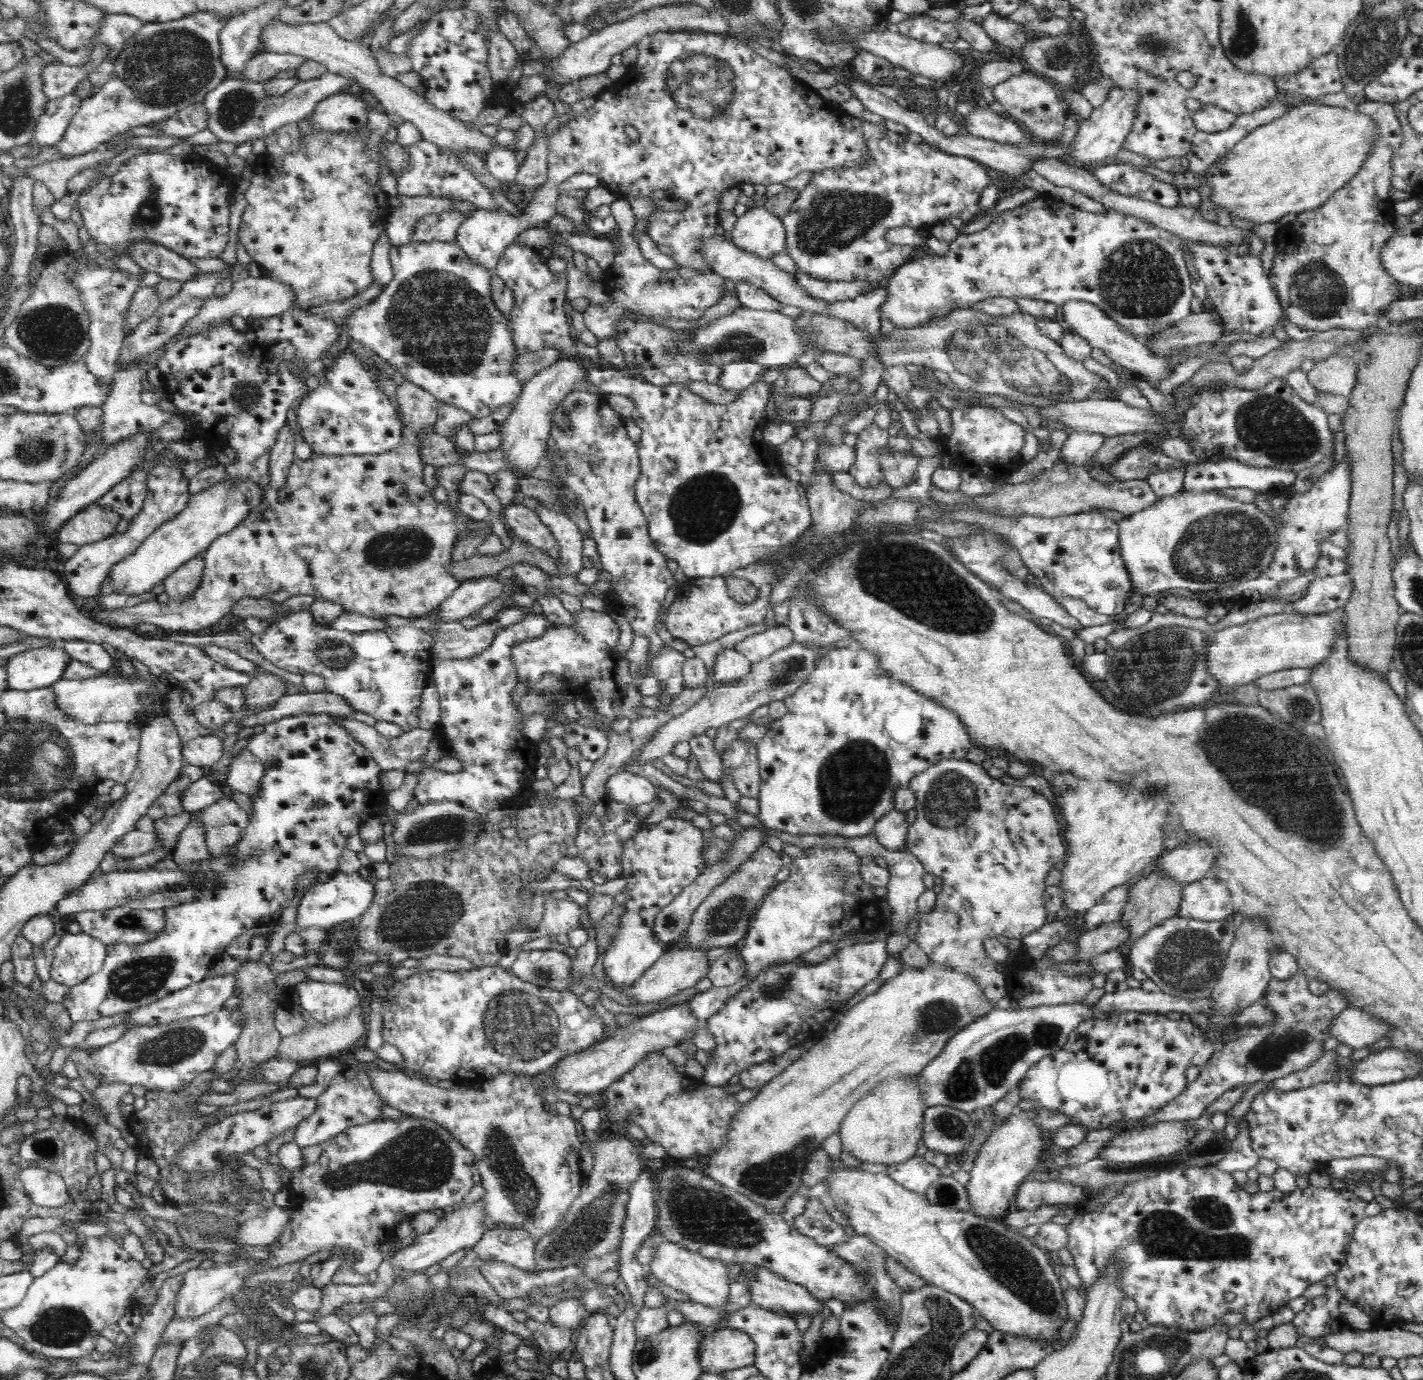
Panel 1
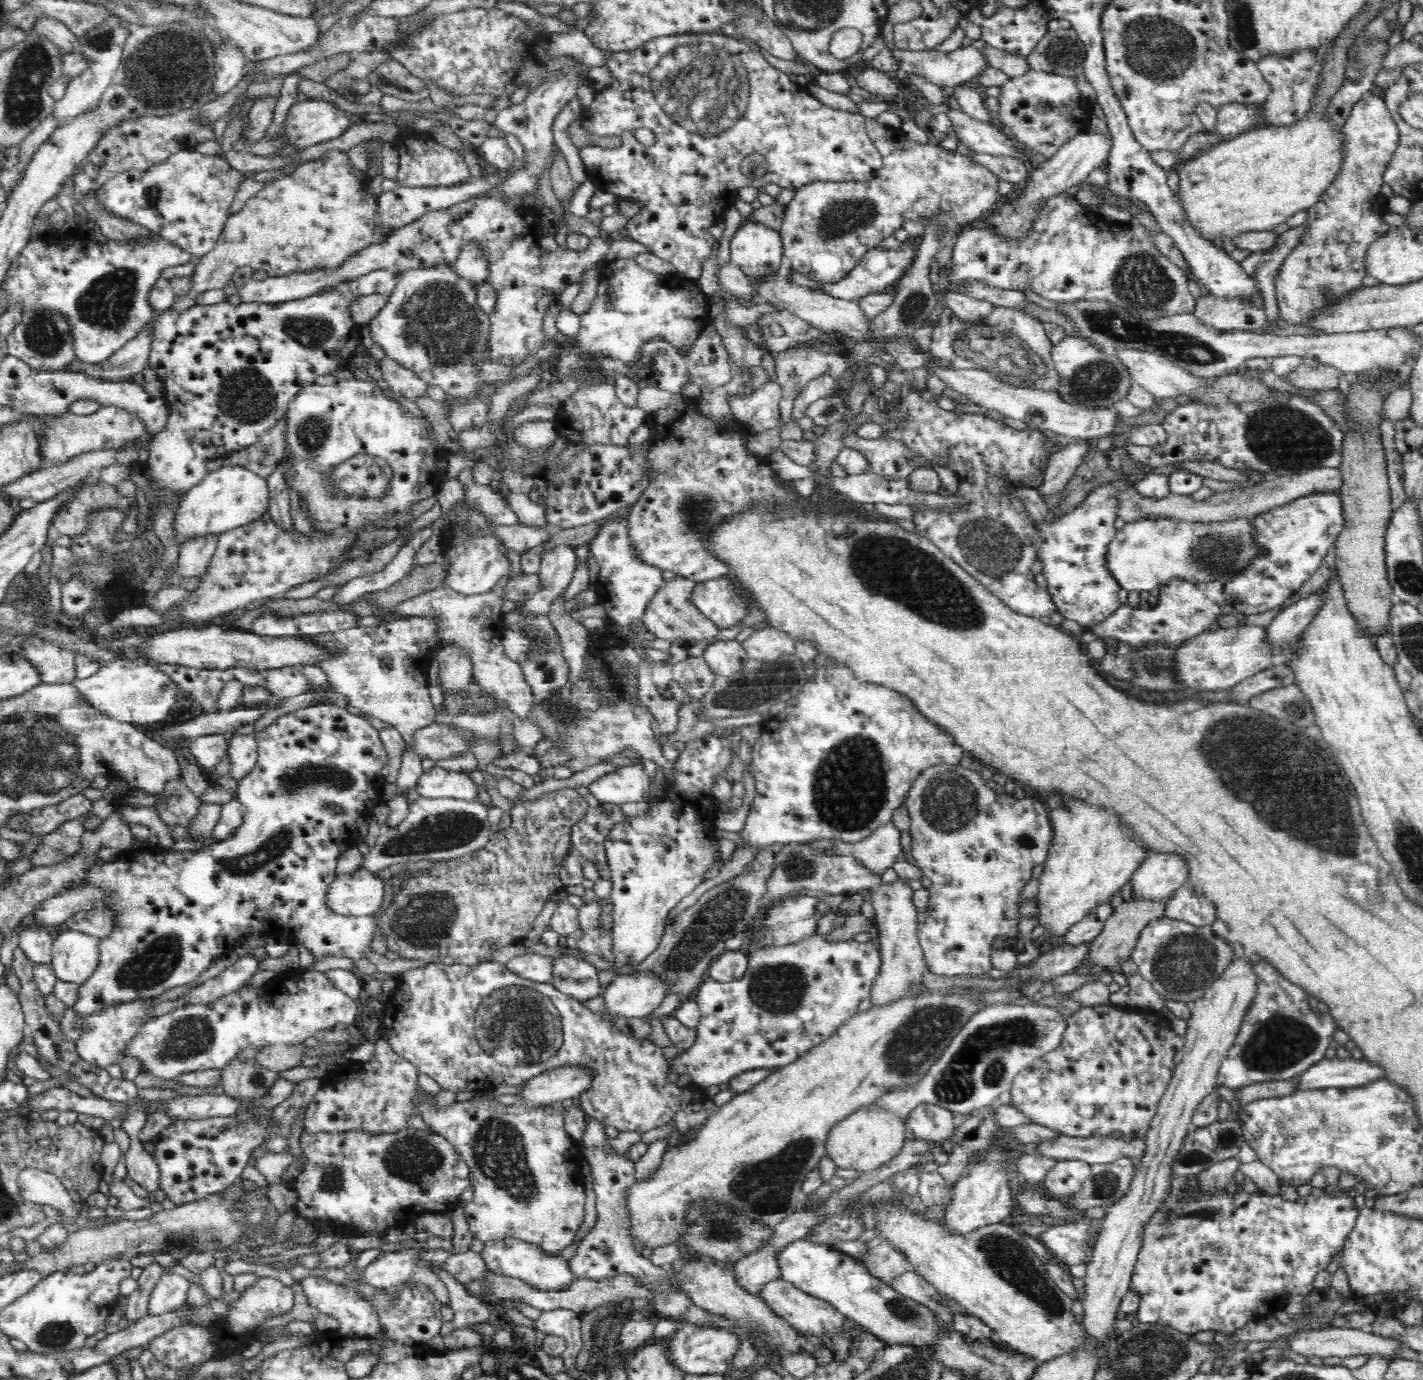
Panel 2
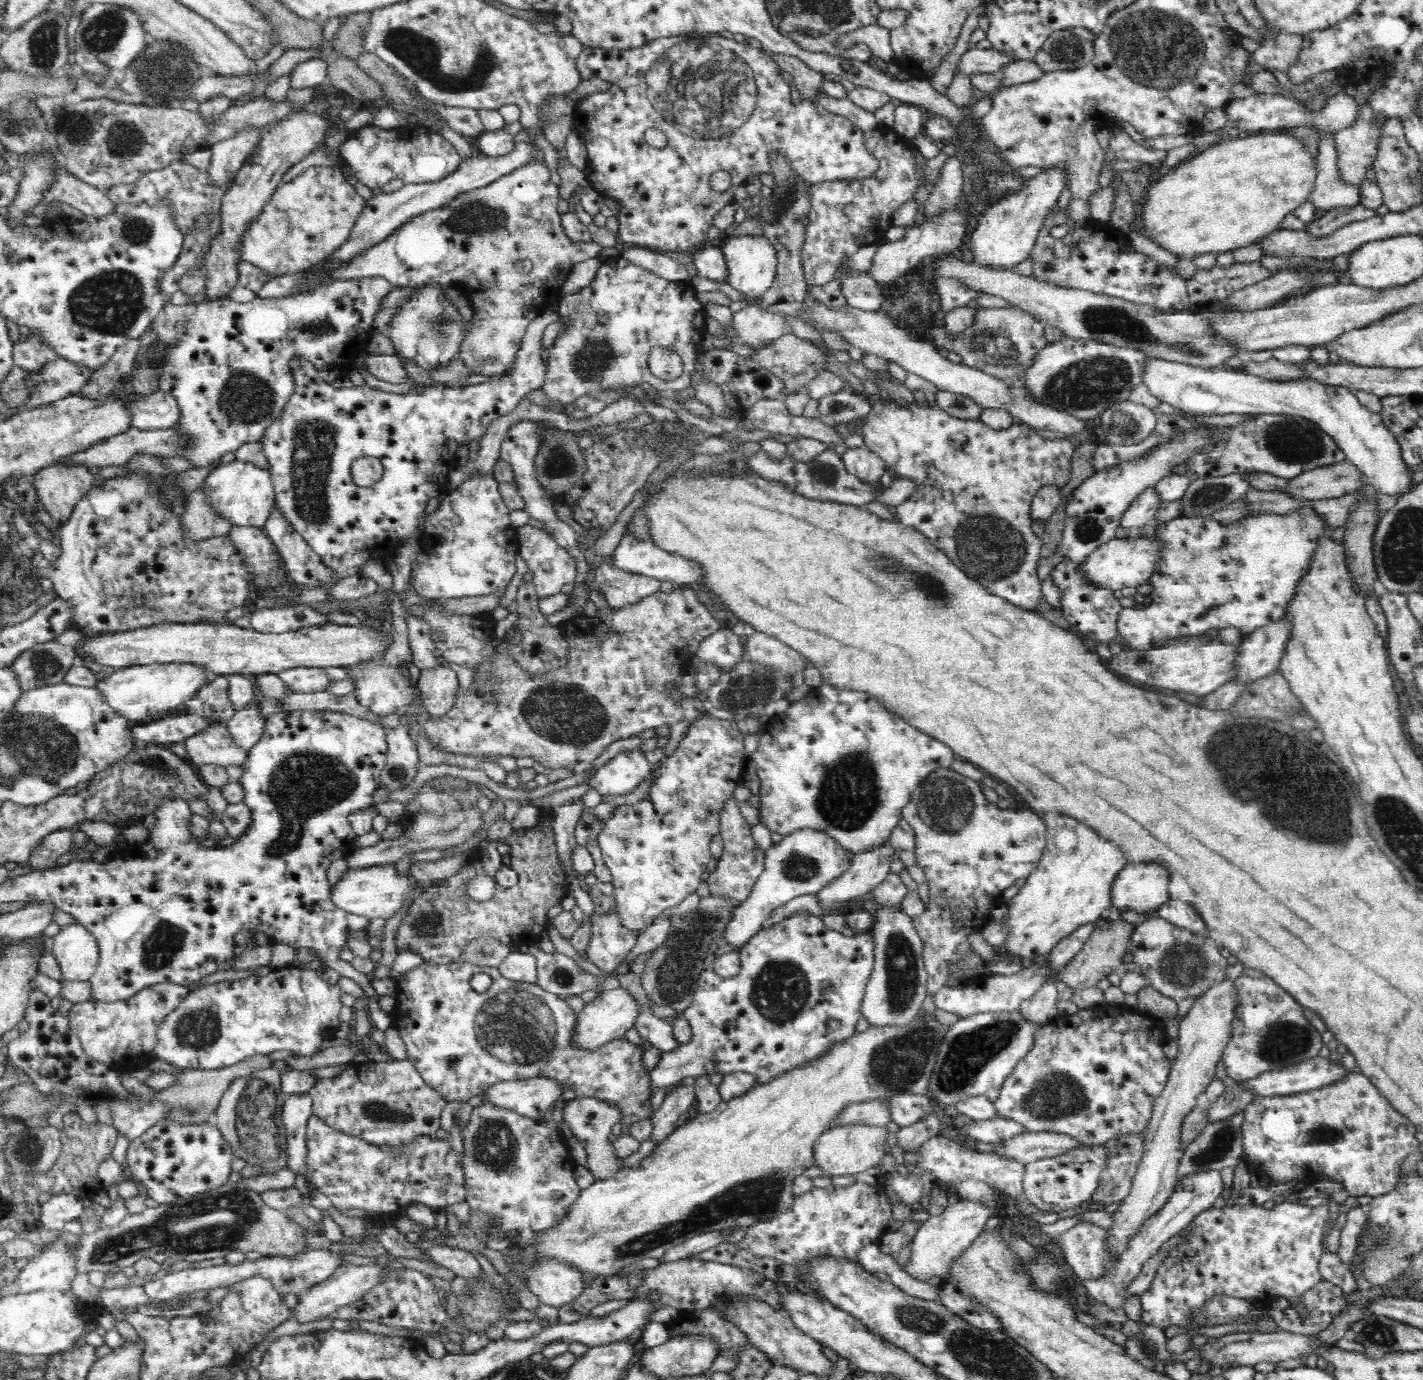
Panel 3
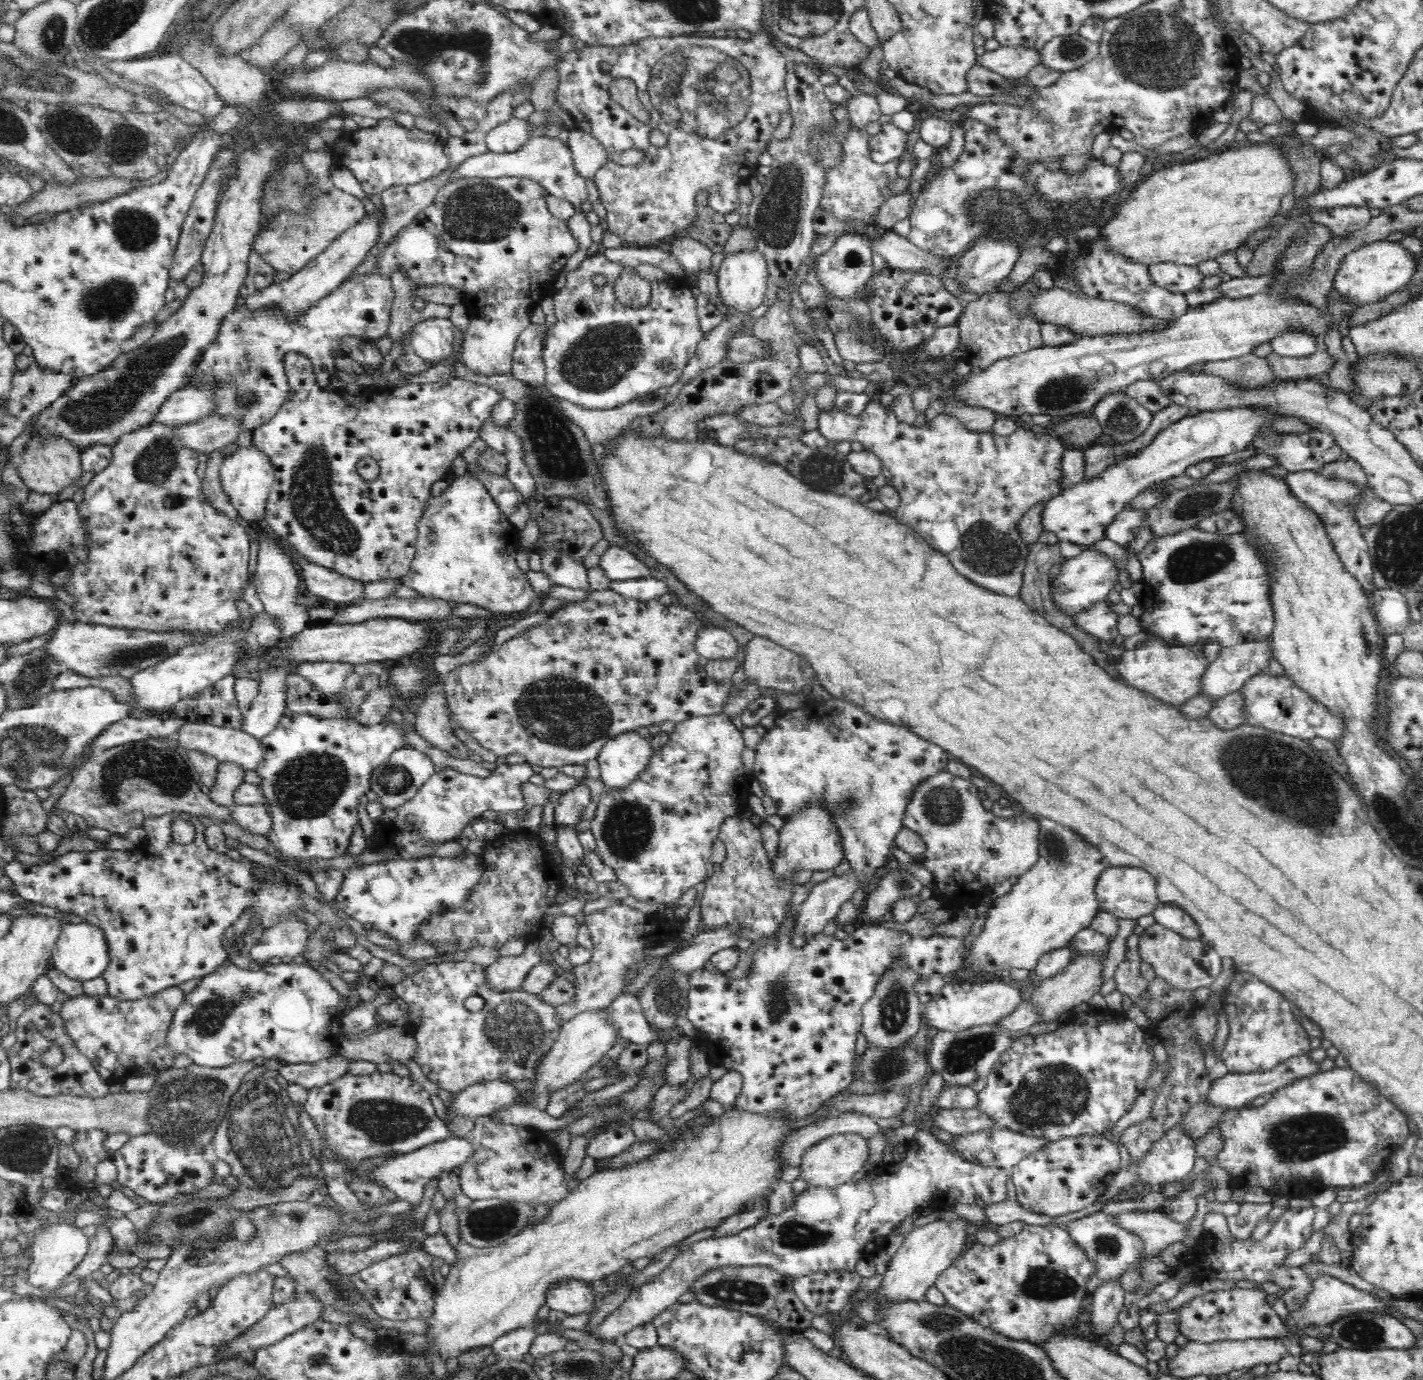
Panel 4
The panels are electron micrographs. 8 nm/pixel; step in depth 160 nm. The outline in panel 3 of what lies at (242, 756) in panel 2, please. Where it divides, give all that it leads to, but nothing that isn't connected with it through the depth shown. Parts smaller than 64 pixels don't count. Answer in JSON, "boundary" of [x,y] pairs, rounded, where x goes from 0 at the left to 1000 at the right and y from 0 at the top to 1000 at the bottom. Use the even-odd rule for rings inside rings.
{"boundary":[[[181,506],[174,513],[167,514],[159,523],[159,527],[164,539],[173,546],[175,546],[185,531],[186,520],[183,517],[182,508],[183,506]]]}

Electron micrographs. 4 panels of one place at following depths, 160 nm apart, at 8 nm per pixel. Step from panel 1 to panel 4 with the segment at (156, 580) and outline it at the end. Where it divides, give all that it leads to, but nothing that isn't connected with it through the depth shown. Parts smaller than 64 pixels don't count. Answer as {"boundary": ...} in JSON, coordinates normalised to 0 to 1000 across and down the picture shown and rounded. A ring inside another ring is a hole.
{"boundary":[[[178,322],[166,326],[161,332],[157,333],[155,338],[155,350],[156,356],[161,362],[161,364],[166,369],[168,375],[171,378],[182,378],[186,380],[187,375],[187,367],[192,350],[191,337],[184,328]]]}

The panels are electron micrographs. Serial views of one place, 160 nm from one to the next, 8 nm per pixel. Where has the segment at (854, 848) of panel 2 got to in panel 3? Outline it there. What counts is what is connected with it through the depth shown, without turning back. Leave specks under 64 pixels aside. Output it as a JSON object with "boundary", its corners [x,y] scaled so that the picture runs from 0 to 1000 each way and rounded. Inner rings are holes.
{"boundary":[[[624,609],[612,615],[600,618],[597,630],[573,649],[576,657],[581,662],[595,656],[597,652],[611,650],[623,636],[630,617],[627,609]]]}

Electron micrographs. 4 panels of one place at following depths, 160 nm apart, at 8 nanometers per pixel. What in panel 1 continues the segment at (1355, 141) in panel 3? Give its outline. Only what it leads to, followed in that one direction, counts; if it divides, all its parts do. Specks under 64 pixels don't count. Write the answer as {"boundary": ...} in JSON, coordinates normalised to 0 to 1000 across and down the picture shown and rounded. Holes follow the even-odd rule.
{"boundary":[[[958,72],[953,75],[966,85],[970,91],[970,101],[959,122],[940,139],[937,139],[931,148],[920,153],[920,156],[911,155],[907,162],[901,164],[896,172],[896,186],[892,194],[892,203],[898,210],[900,221],[911,236],[919,239],[931,239],[942,237],[963,239],[973,233],[978,220],[984,217],[985,205],[977,199],[971,188],[973,178],[980,170],[978,157],[980,146],[977,143],[978,113],[985,102],[985,91],[980,78],[977,75]]]}

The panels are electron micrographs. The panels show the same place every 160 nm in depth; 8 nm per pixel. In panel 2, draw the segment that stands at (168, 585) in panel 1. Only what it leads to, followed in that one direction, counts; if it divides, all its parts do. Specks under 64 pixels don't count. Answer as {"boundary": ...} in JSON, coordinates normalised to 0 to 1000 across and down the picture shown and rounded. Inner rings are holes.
{"boundary":[[[145,388],[134,391],[134,393],[126,397],[124,417],[127,417],[127,420],[135,420],[144,416],[152,400],[152,390],[153,388]]]}

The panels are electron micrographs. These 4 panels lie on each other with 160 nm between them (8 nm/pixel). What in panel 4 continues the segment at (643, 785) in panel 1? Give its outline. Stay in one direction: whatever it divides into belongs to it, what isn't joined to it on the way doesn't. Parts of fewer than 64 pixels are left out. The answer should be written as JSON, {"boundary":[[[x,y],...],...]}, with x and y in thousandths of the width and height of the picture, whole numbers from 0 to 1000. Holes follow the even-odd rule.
{"boundary":[[[447,530],[440,530],[427,536],[420,547],[423,568],[425,571],[441,571],[455,555],[460,546],[456,536]]]}

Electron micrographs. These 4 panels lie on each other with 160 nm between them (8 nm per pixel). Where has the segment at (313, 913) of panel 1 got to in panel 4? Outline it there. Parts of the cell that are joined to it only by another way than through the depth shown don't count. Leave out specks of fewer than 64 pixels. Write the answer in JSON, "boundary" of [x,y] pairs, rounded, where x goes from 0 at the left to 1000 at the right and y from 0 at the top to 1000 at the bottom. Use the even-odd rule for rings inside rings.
{"boundary":[[[330,609],[326,617],[329,619],[322,623],[309,620],[280,622],[266,624],[242,631],[242,637],[235,654],[243,663],[254,669],[257,675],[267,674],[279,681],[292,680],[292,674],[306,661],[323,658],[329,652],[329,646],[337,638],[337,620],[342,610]]]}

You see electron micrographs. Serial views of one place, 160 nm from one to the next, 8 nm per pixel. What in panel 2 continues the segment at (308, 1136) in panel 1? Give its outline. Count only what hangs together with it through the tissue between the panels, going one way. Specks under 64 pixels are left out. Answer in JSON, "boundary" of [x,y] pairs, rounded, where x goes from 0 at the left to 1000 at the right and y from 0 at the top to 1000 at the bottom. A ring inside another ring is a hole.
{"boundary":[[[267,752],[264,755],[264,764],[259,770],[245,768],[242,771],[238,771],[236,775],[230,776],[226,781],[226,787],[215,803],[213,822],[222,823],[225,821],[244,819],[256,819],[261,821],[277,820],[287,816],[287,810],[292,807],[290,797],[292,797],[292,789],[296,788],[293,784],[295,777],[289,770],[279,764],[271,754]]]}

